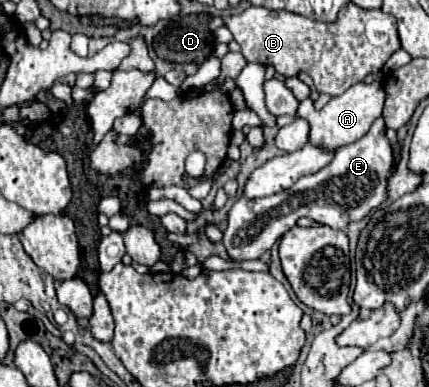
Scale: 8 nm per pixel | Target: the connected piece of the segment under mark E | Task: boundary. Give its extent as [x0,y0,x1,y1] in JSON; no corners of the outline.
[224,118,392,262]

